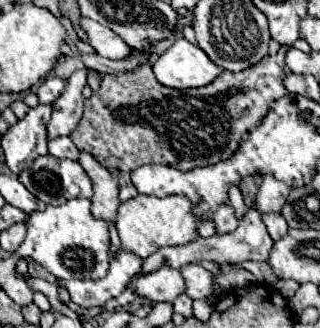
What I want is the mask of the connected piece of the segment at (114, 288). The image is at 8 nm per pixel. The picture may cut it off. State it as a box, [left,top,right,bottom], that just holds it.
[58,249,142,307]

